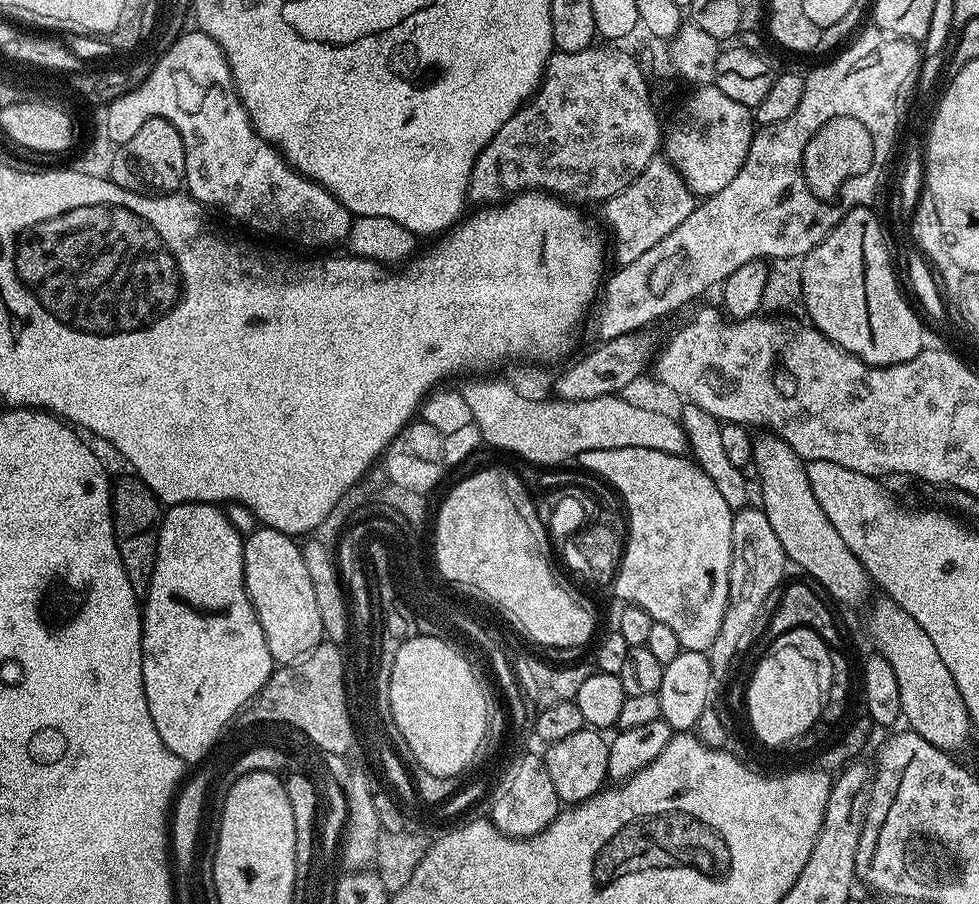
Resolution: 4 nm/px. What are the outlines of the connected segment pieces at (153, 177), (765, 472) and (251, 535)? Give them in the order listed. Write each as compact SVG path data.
M147 119L128 142L117 145L108 177L123 189L140 195L175 193L185 183L185 146L178 130L168 119Z
M760 434L753 439L752 464L760 475L759 503L766 518L770 518L774 534L778 534L778 542L782 542L785 556L806 575L813 576L808 578L815 581L833 601L836 599L840 604L862 603L868 591L873 591L874 585L862 562L858 562L854 550L850 550L850 546L842 542L842 534L834 530L834 522L826 518L822 502L814 498L808 464L798 454L794 454L794 450L790 450L782 437L775 434Z
M253 527L244 536L244 585L277 665L293 664L325 639L326 617L318 614L314 582L310 582L310 573L306 571L301 545L293 537L273 528Z

